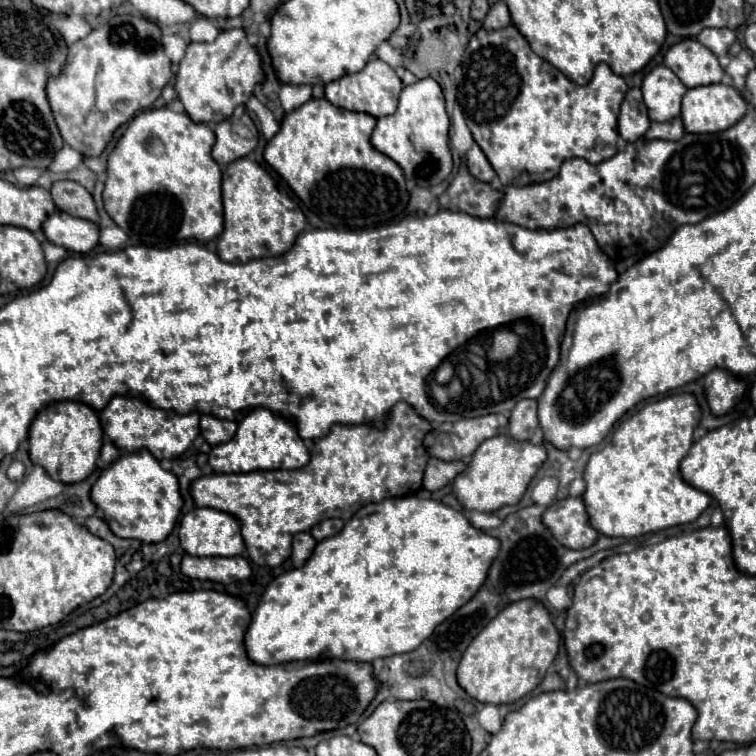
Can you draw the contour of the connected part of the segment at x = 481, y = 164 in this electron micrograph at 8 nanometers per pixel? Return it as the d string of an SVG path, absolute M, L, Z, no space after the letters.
M473 145L473 147L467 151L467 167L469 167L469 173L471 173L475 179L479 179L479 181L489 183L489 181L493 181L493 177L495 177L495 171L493 171L493 167L489 165L489 161L487 161L487 157L483 155L483 151L481 151L479 145Z

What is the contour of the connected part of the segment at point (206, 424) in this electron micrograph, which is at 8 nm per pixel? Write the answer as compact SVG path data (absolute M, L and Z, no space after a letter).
M201 415L201 435L209 445L219 445L225 443L227 439L231 439L231 435L235 435L237 431L237 423L235 421L227 421L227 419L217 419L213 415Z

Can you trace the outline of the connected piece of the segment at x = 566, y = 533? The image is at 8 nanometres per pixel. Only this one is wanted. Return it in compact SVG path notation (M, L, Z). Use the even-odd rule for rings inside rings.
M567 497L547 507L543 525L563 543L563 547L585 549L597 539L597 531L589 525L585 503L581 497Z

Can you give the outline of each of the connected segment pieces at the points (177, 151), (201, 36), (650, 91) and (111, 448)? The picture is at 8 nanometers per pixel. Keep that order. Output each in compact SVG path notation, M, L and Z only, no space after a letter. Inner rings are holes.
M169 107L137 113L107 159L105 211L135 245L171 247L195 239L209 241L223 231L221 167L211 157L215 133Z
M199 14L199 17L195 17L189 25L189 41L185 41L187 45L191 42L213 42L219 35L220 31L215 26L215 22L203 15Z
M665 65L655 67L649 75L645 75L643 85L643 103L647 107L651 121L667 121L675 119L681 113L681 97L687 87L679 81L679 77Z
M105 441L105 443L103 443L103 449L101 449L101 461L103 461L105 465L113 463L119 455L121 455L121 453L119 453L119 449L117 449L111 441Z

